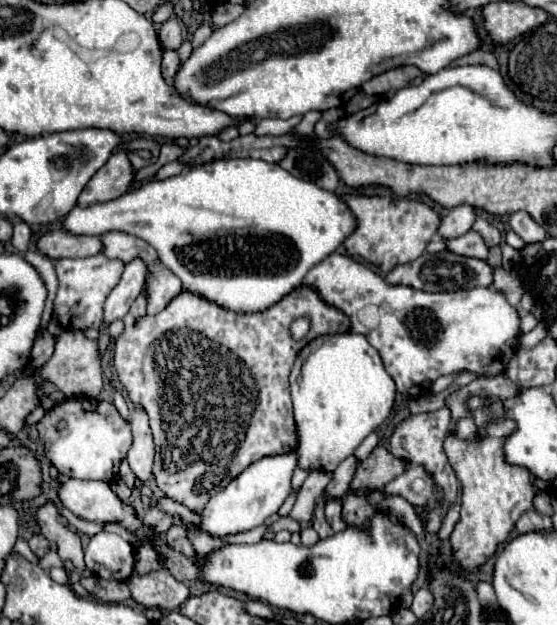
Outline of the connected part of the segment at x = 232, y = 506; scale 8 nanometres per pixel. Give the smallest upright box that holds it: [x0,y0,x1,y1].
[200,452,296,538]

